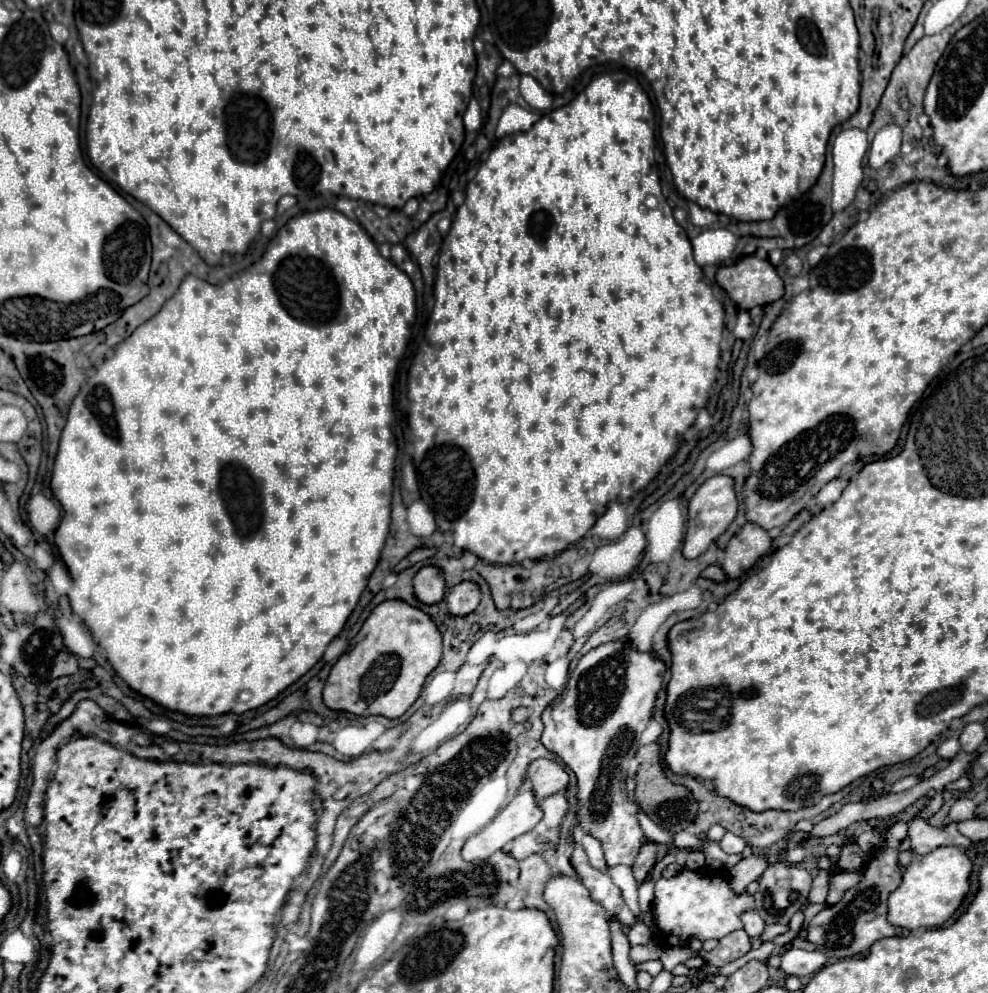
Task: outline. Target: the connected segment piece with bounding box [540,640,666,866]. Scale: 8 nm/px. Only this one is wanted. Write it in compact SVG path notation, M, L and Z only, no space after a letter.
M614 640L590 650L586 656L580 658L578 666L568 678L566 690L552 704L554 728L548 728L546 724L540 738L546 750L554 752L566 764L566 768L576 774L578 826L602 844L608 866L618 866L618 864L630 866L630 862L636 860L640 846L646 844L646 834L638 824L638 806L626 796L624 780L626 780L628 762L636 756L638 750L638 736L644 732L644 728L652 718L652 708L656 702L656 694L662 688L664 672L666 672L664 662L656 660L650 652L632 650L628 642Z

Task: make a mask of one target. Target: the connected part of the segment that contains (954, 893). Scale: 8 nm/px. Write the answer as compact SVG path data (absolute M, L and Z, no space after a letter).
M940 846L926 856L916 856L904 870L900 886L888 896L888 922L910 932L944 924L968 894L970 872L972 860L958 846Z

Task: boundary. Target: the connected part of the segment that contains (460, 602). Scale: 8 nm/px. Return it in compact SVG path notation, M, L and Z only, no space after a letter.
M460 582L446 592L444 600L452 616L466 616L480 604L480 588L476 582Z

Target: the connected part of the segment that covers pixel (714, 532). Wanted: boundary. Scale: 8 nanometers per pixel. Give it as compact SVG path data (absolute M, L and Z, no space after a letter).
M712 476L708 478L692 496L688 504L688 528L684 536L684 546L682 554L684 558L696 558L702 552L708 550L708 546L722 534L726 532L728 524L734 520L738 510L738 500L734 494L734 480L730 476Z

